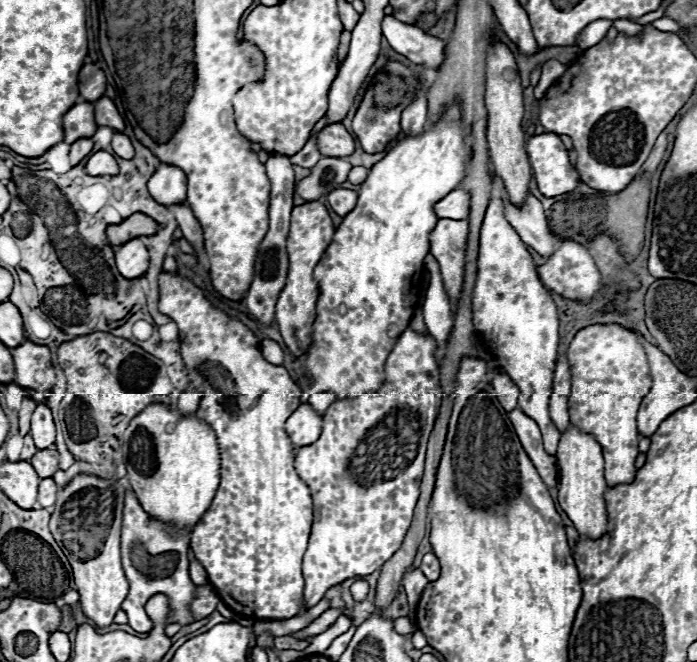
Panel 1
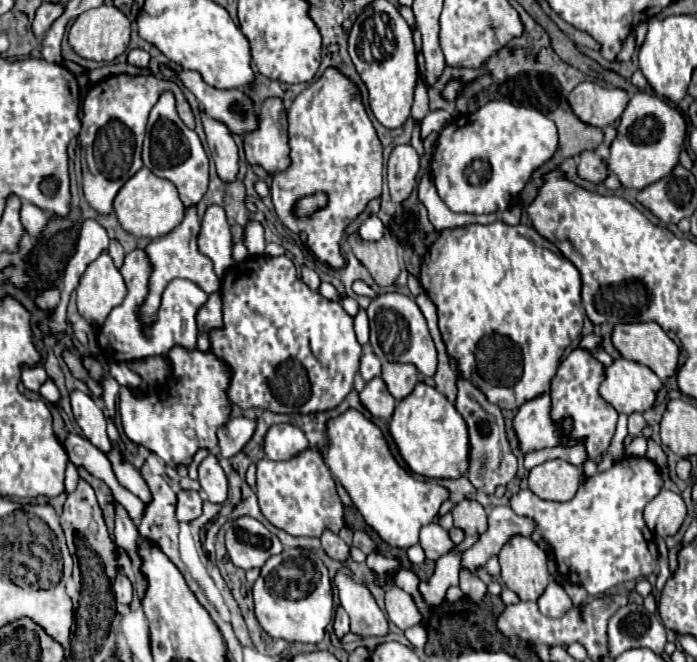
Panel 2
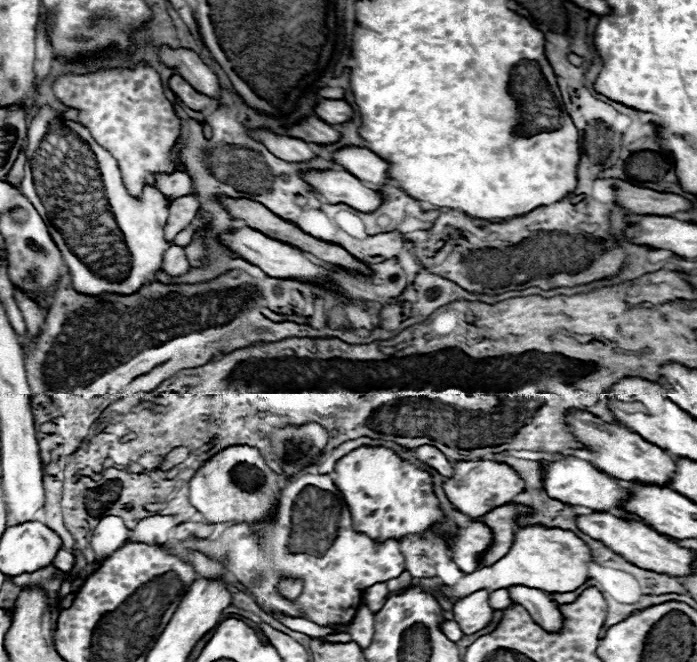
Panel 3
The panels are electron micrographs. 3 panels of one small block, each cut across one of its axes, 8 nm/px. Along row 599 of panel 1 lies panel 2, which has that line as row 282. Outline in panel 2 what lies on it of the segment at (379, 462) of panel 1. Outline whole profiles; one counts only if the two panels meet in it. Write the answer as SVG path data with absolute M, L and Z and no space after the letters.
M304 268L304 270L302 270L302 280L304 280L304 284L310 286L310 290L318 290L320 284L322 284L320 276L318 276L312 268Z

